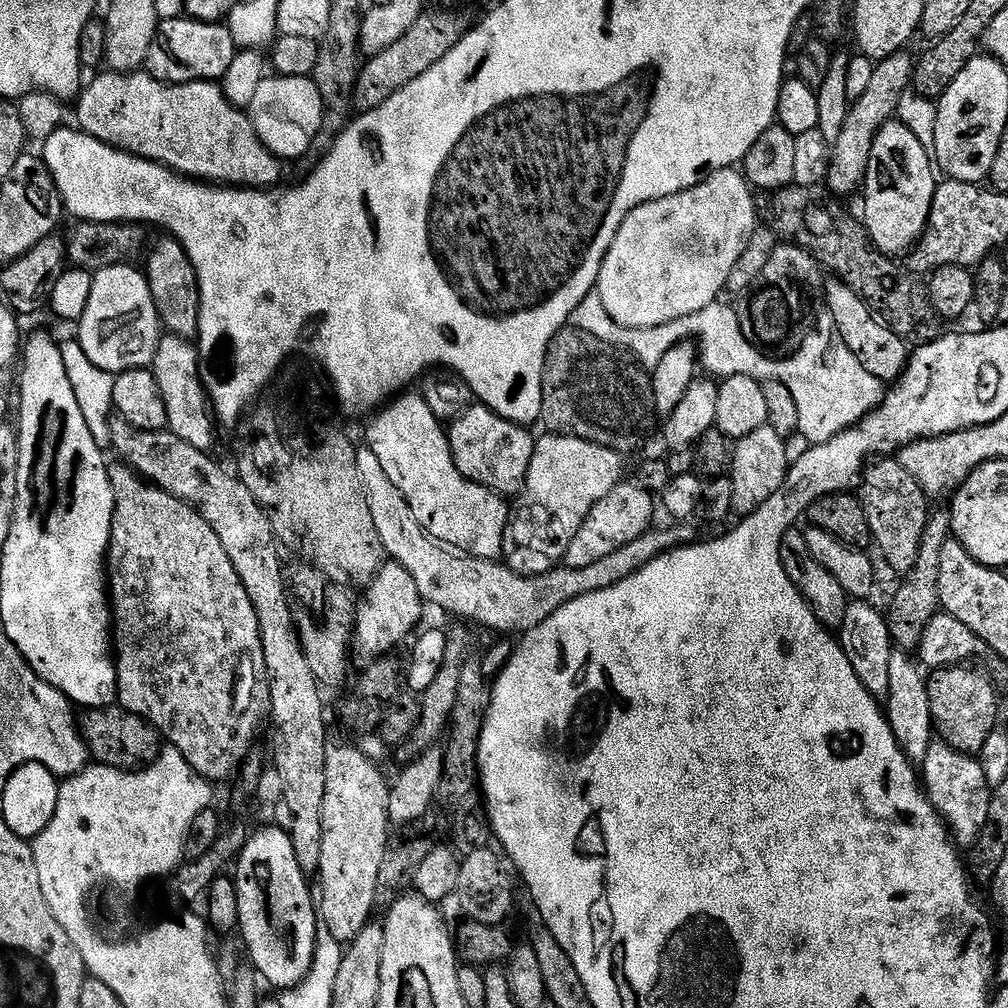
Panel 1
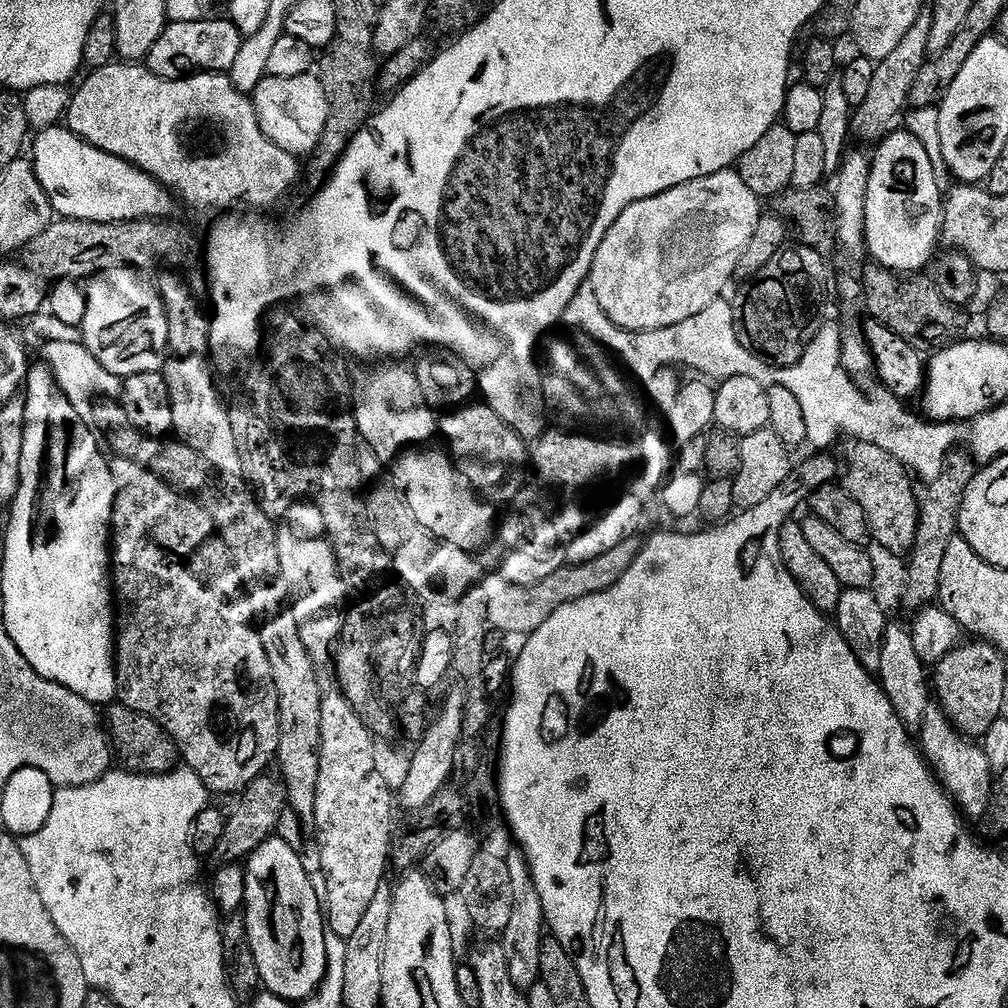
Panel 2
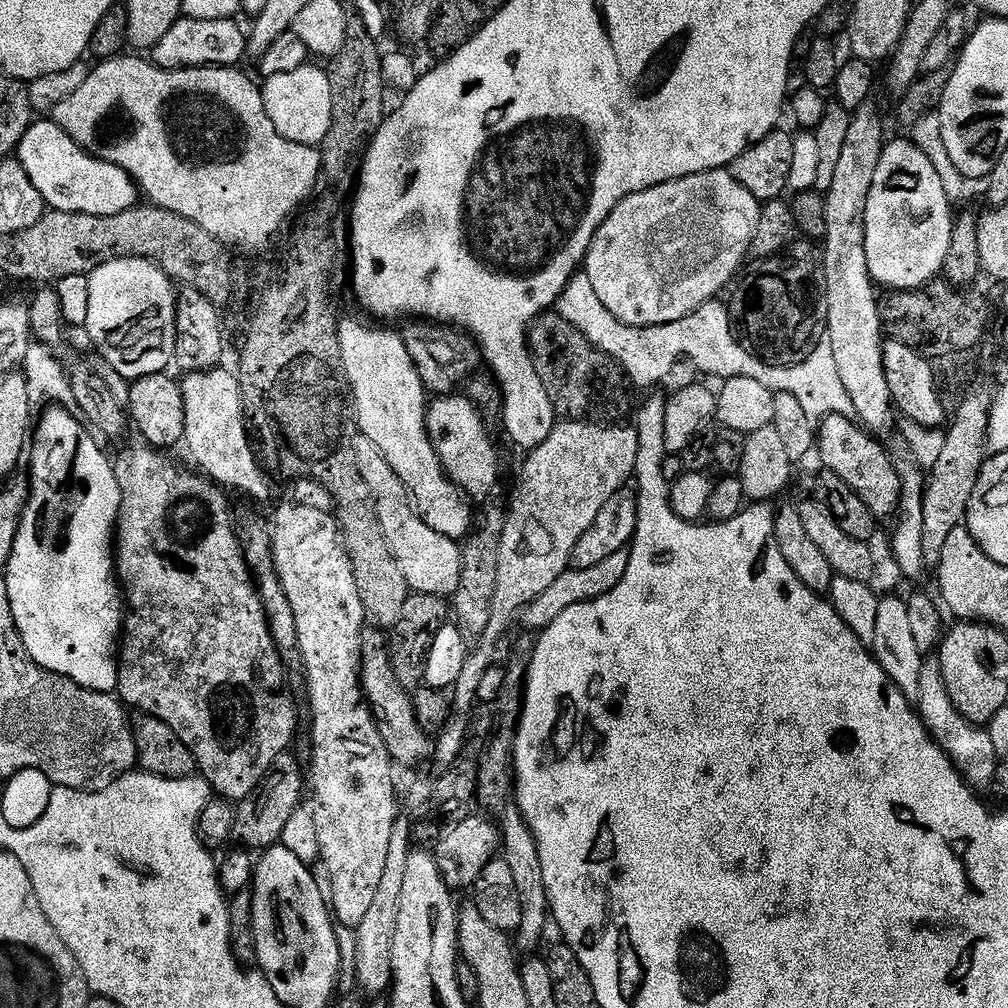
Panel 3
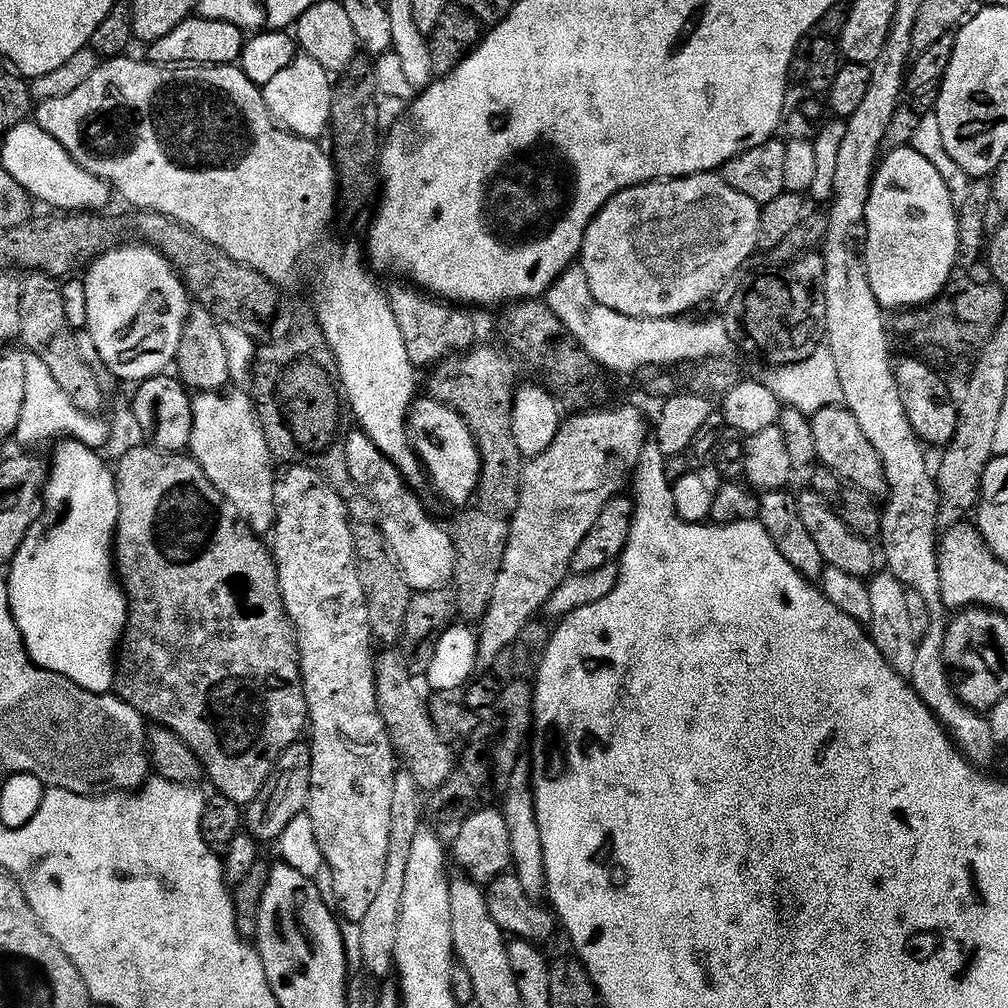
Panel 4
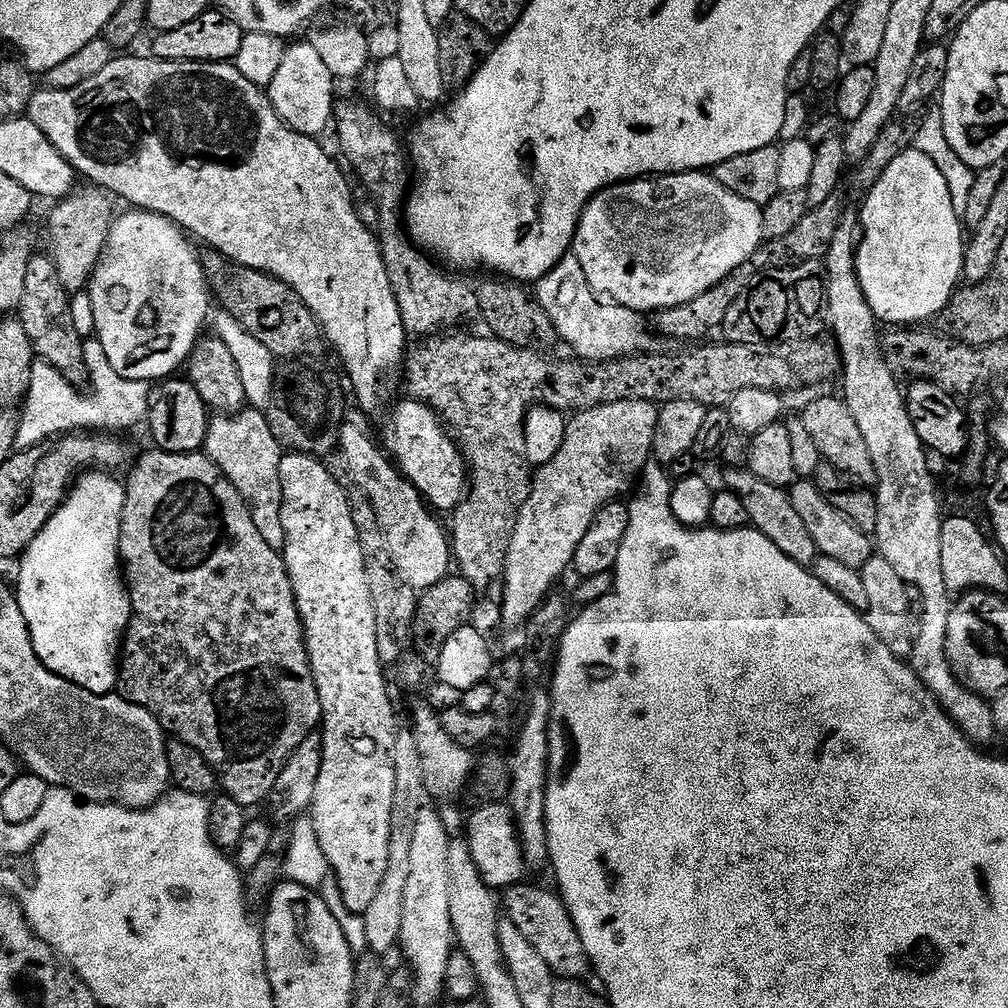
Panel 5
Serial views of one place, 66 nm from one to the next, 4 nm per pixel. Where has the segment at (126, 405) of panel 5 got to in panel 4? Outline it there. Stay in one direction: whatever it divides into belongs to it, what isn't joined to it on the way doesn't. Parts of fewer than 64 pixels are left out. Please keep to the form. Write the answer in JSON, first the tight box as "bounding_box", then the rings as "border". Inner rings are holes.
{"bounding_box":[16,353,110,449],"border":[[[27,353],[26,358],[26,397],[16,438],[24,444],[30,444],[36,440],[67,436],[81,441],[88,448],[104,449],[110,436],[109,426],[100,420],[102,418],[95,418],[74,406],[62,386],[58,385],[57,379],[54,378],[54,374],[51,374],[46,362],[42,362],[37,355],[32,353]]]}

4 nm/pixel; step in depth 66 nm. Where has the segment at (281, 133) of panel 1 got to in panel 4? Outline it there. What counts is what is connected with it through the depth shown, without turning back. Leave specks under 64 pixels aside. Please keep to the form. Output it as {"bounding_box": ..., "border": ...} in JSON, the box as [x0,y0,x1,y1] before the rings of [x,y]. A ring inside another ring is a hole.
{"bounding_box":[263,55,334,141],"border":[[[297,55],[286,70],[281,70],[266,85],[263,85],[264,101],[270,114],[280,127],[307,140],[319,141],[320,135],[329,131],[332,122],[332,101],[334,99],[333,77],[314,58]]]}

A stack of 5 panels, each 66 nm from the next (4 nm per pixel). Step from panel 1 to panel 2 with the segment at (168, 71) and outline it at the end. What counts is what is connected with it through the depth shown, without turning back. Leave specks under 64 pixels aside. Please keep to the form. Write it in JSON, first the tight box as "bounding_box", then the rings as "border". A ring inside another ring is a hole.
{"bounding_box":[146,19,244,80],"border":[[[231,19],[194,20],[192,22],[170,22],[162,30],[158,42],[146,57],[146,66],[154,74],[167,80],[178,80],[197,72],[227,73],[238,59],[238,50],[242,50],[244,36]]]}

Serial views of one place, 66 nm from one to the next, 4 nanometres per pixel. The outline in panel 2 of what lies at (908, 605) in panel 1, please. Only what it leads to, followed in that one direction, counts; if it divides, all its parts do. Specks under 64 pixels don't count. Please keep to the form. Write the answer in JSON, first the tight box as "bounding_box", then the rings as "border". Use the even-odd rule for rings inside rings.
{"bounding_box":[907,450,977,606],"border":[[[956,450],[945,459],[944,469],[938,478],[932,480],[922,492],[920,500],[920,521],[916,527],[916,544],[912,547],[907,561],[909,590],[907,603],[915,606],[928,606],[940,595],[942,578],[942,558],[946,558],[946,546],[958,535],[962,498],[966,498],[966,486],[975,478],[977,461],[967,451]]]}

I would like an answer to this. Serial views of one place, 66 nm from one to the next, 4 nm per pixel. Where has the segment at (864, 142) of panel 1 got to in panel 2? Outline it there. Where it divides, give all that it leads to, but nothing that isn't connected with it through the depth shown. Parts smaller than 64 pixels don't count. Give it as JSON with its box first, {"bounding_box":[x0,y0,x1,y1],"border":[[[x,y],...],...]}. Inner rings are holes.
{"bounding_box":[852,8,932,142],"border":[[[925,8],[920,12],[920,17],[906,30],[902,42],[889,54],[876,64],[874,78],[871,81],[870,90],[861,105],[855,108],[852,114],[852,130],[858,137],[865,136],[871,142],[879,142],[893,131],[896,119],[909,107],[908,99],[910,90],[914,86],[914,78],[918,78],[918,70],[922,70],[924,61],[929,59],[930,53],[927,48],[929,41],[932,11]],[[904,108],[904,109],[903,109]]]}

